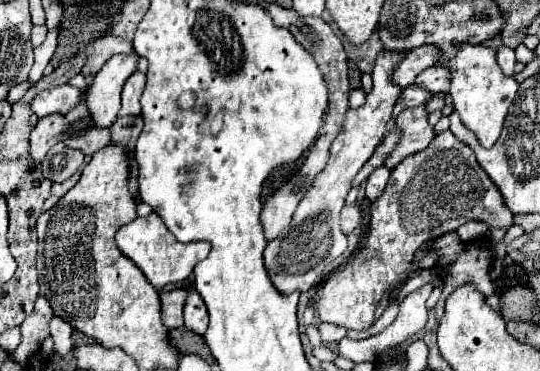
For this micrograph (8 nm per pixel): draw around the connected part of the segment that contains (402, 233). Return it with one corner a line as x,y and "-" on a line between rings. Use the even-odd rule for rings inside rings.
446,130
438,134
426,150
422,150
420,154
412,154
412,158
400,162
392,170
384,194
372,202
370,230
368,230
366,244
344,266
340,266
340,270
332,272
328,280
324,280
324,286
320,286
320,298
316,302
320,320
334,322
346,330
364,330
372,326
378,302
388,290
394,290
396,286
400,286
400,282
406,278
412,266
412,260
422,244
432,242
444,236
446,232
458,230
468,220
482,220
490,228
514,224
512,214
506,208
500,190
490,180
490,176
480,168
472,150
466,144
462,144
450,130

